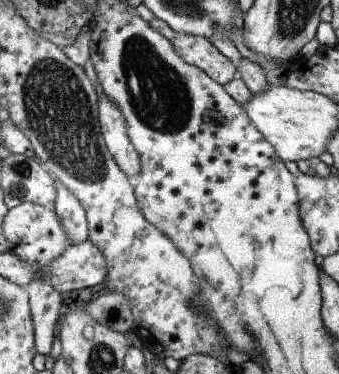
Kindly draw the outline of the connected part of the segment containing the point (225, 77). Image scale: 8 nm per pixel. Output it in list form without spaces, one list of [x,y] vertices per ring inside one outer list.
[[[153,18],[149,26],[159,31],[173,44],[177,56],[183,62],[197,66],[214,82],[225,85],[237,77],[238,72],[233,62],[223,56],[209,39],[195,34],[177,33],[171,30],[167,23],[157,18]]]

